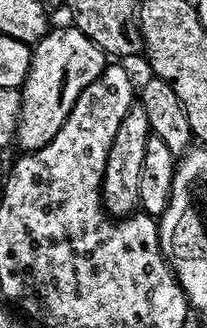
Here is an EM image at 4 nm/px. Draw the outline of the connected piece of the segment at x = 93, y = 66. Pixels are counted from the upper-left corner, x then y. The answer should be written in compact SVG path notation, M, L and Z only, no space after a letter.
M53 26L48 34L44 35L32 47L32 60L24 86L20 88L22 109L16 130L16 143L21 152L36 151L46 145L62 129L70 109L78 101L82 89L90 85L104 71L106 56L86 33L76 27Z

